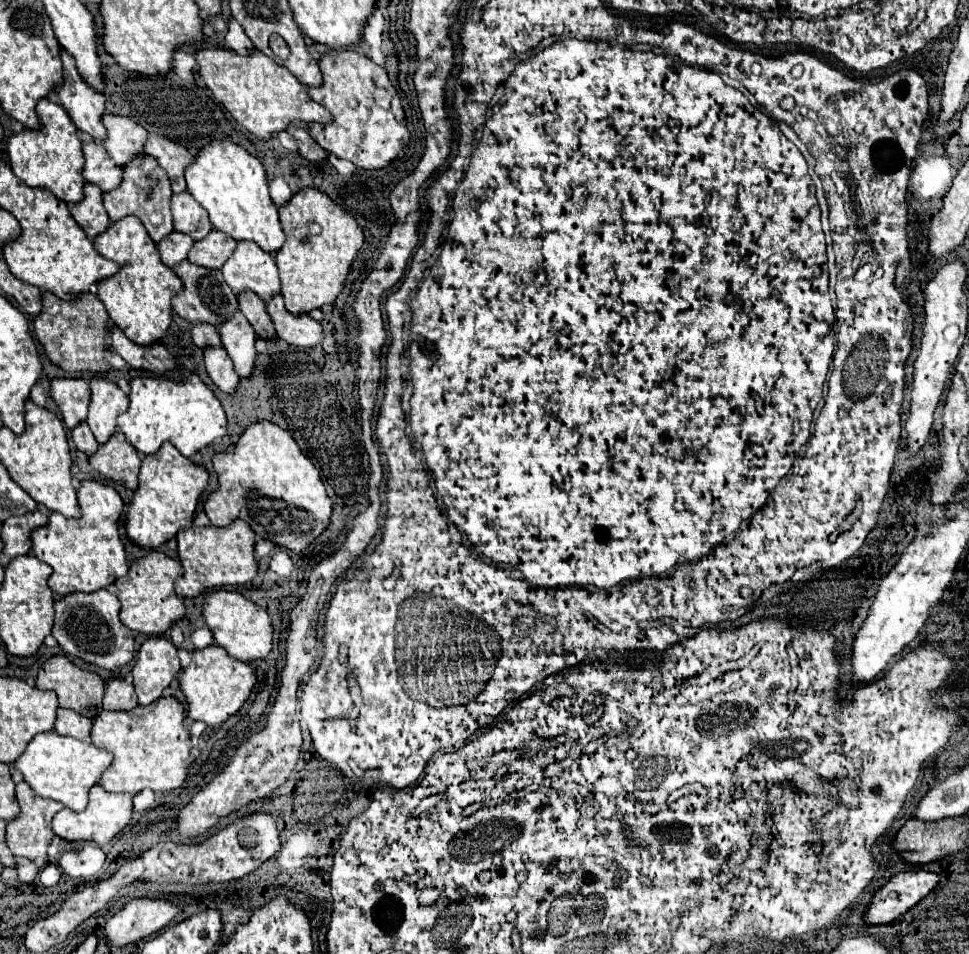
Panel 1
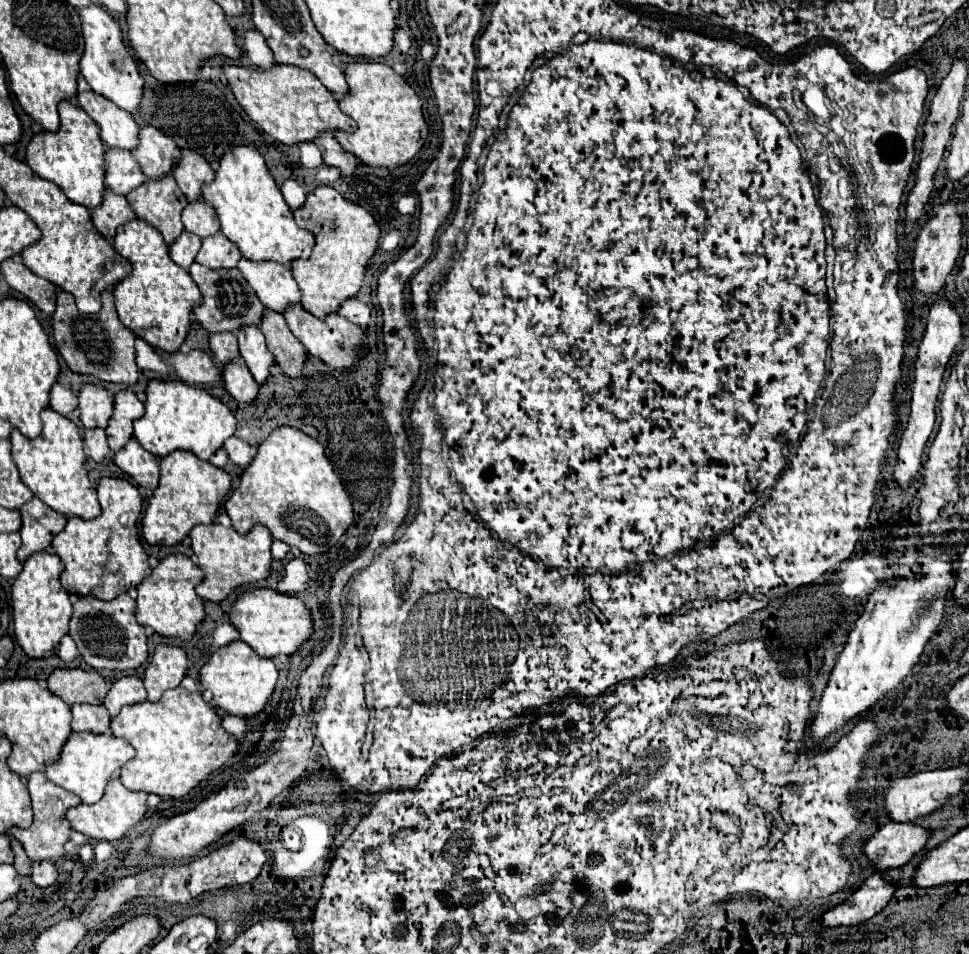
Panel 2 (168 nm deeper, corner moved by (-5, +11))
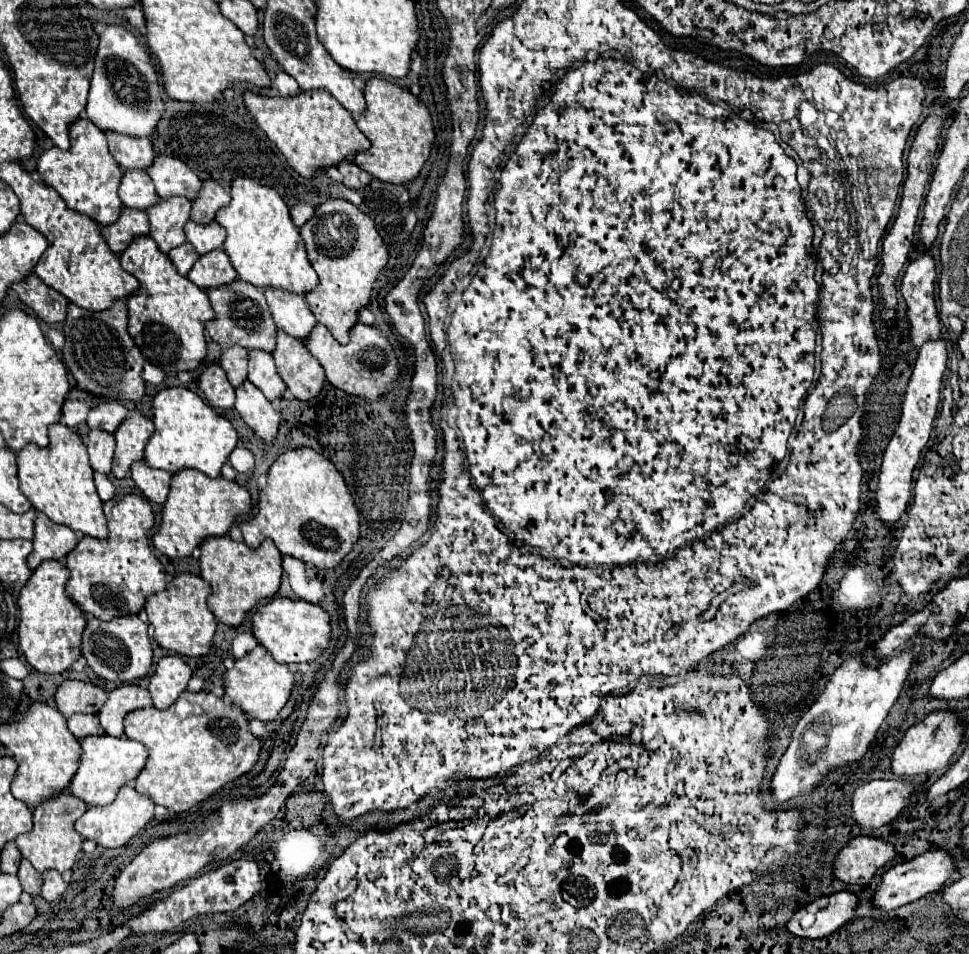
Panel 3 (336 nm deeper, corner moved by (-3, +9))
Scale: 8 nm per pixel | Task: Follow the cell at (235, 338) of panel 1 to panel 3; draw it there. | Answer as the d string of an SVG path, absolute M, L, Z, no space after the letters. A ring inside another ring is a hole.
M250 351L250 367L248 367L248 379L270 399L280 399L286 385L284 381L280 379L278 371L276 371L276 365L274 365L274 359L272 359L272 353L266 353L266 351Z

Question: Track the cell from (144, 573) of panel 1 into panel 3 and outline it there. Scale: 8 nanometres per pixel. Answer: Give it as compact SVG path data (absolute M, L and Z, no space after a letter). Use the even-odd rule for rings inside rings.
M180 573L168 583L164 591L148 595L144 611L148 613L148 621L154 627L154 641L160 647L170 649L178 655L188 655L188 657L206 655L216 631L216 619L206 605L206 597L210 595L210 591L212 587L198 575Z

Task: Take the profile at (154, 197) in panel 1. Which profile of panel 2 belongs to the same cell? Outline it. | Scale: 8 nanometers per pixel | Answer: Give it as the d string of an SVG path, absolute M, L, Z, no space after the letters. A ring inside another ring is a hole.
M172 175L160 181L148 179L142 187L128 193L126 199L136 211L138 219L144 219L148 225L162 233L166 245L172 245L184 231L180 213L188 205L188 201L184 193L180 193L180 187L176 185Z

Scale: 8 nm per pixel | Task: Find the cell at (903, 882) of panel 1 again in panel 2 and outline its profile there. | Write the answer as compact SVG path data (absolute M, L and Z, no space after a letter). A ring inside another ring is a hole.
M872 873L856 893L852 893L846 901L836 907L824 911L820 915L820 923L824 927L848 927L858 925L888 905L896 887L882 877L882 873Z

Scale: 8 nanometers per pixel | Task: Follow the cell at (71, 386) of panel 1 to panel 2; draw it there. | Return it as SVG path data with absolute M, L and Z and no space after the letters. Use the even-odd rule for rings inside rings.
M82 385L80 389L80 419L86 429L108 427L112 417L112 393L100 385Z

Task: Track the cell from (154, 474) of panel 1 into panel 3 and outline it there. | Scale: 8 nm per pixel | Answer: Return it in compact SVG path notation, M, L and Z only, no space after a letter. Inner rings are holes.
M186 469L172 475L170 493L162 509L162 521L158 531L152 535L154 547L168 557L188 557L210 535L226 535L230 525L244 517L252 507L250 493L234 481L224 477L210 479L200 471Z

